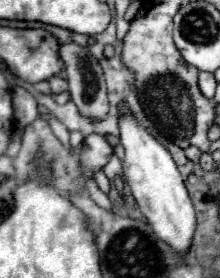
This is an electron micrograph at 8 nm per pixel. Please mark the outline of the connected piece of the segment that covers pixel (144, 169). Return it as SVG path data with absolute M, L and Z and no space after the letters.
M122 110L120 142L124 146L124 180L128 182L140 212L162 242L166 242L176 254L186 254L192 244L196 214L170 152L154 140L146 128L130 116L128 110Z

